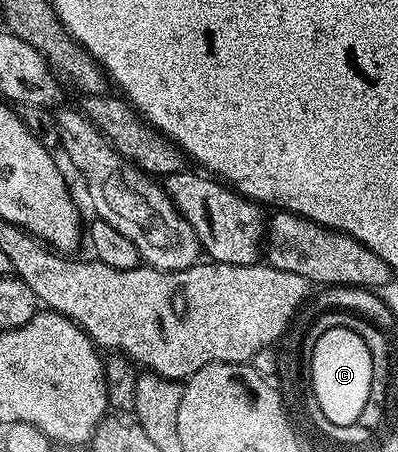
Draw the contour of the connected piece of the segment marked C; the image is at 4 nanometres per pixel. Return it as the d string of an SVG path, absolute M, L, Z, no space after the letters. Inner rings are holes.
M339 326L325 331L320 336L311 359L311 379L315 399L319 399L319 407L323 407L323 415L327 415L331 423L358 424L360 415L368 403L372 371L371 352L355 331Z

